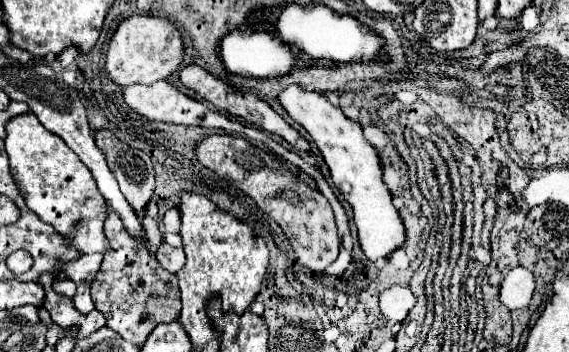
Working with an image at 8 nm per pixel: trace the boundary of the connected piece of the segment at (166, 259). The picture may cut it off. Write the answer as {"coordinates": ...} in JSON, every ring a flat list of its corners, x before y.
{"coordinates":[[162,242,155,253,157,260,170,273,177,273,185,264,186,257,182,248,171,247,169,244]]}

